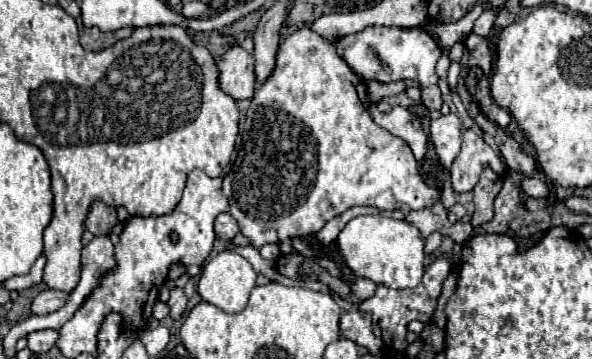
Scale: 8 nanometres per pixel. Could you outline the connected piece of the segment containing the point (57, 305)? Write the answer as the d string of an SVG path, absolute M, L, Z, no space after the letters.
M45 289L41 291L33 303L31 303L31 313L33 315L47 315L47 313L53 313L57 309L61 309L65 305L65 299L67 299L67 293L63 291L55 291L55 289Z

